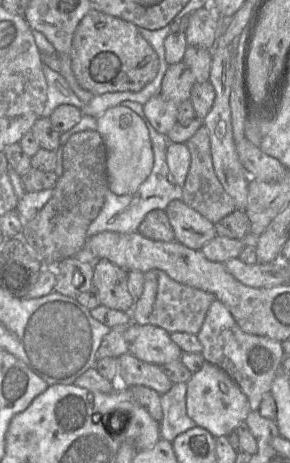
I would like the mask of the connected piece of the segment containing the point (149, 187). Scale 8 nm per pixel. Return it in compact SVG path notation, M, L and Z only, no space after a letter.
M122 101L122 106L128 107L137 113L145 122L154 153L154 164L152 170L145 181L139 186L137 191L128 195L116 195L109 189L106 192L104 204L87 229L87 237L91 237L104 231L118 233L134 233L146 214L152 210L165 210L172 200L182 200L182 187L175 182L174 177L169 171L166 160L166 149L169 144L166 136L157 132L151 125L149 119L144 113L143 105L133 101Z

